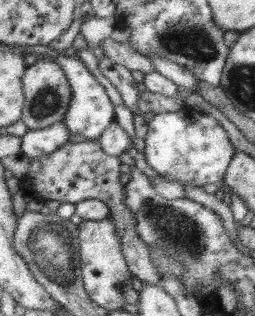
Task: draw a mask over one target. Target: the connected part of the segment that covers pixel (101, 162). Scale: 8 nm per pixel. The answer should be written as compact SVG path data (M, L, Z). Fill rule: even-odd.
M87 140L77 144L66 142L64 146L50 154L30 158L29 173L24 178L21 188L32 197L42 200L58 200L58 202L70 202L70 204L88 199L105 202L109 208L108 218L115 224L116 234L120 238L120 250L131 274L141 282L162 284L159 270L150 260L148 248L136 232L134 213L124 202L125 194L123 193L126 185L120 182L122 174L120 166L120 159L106 155L97 141Z

